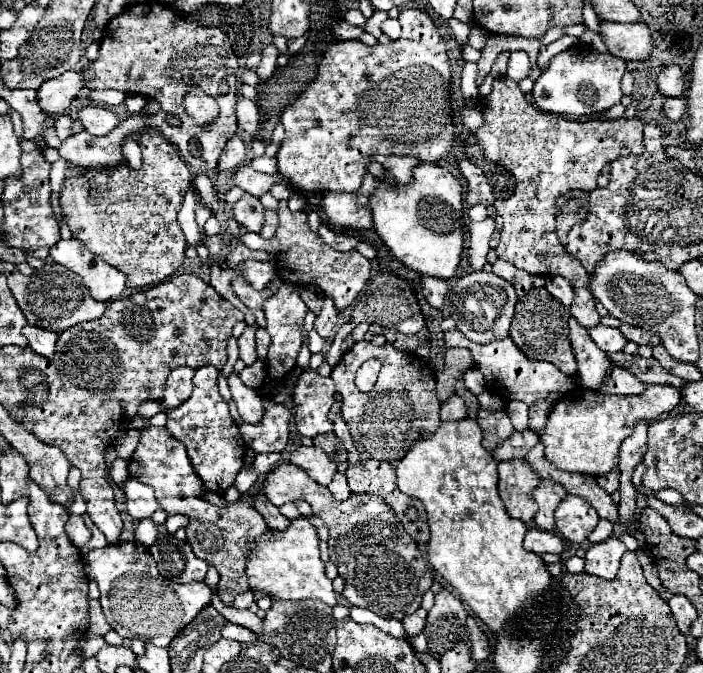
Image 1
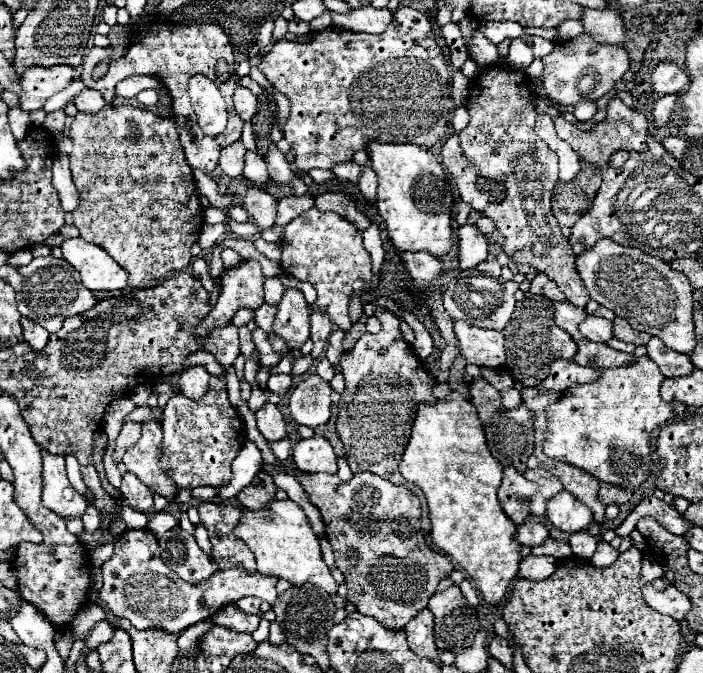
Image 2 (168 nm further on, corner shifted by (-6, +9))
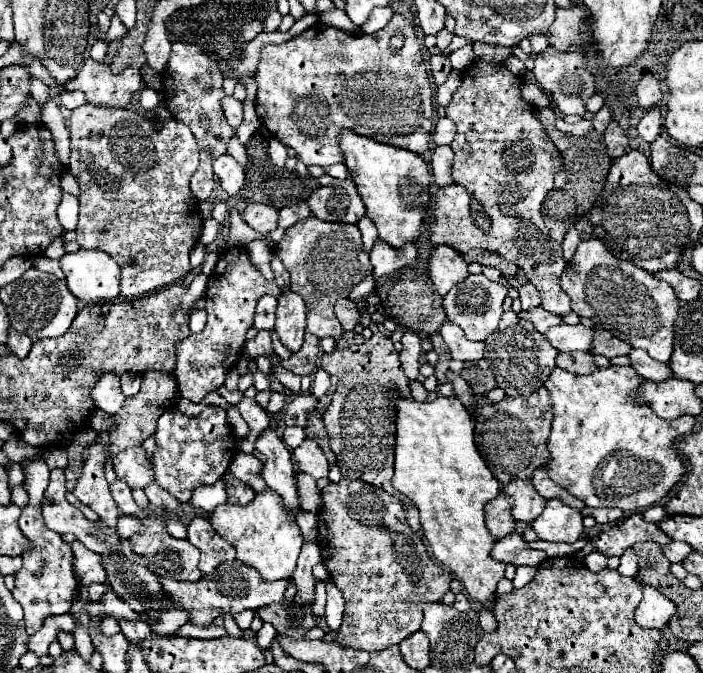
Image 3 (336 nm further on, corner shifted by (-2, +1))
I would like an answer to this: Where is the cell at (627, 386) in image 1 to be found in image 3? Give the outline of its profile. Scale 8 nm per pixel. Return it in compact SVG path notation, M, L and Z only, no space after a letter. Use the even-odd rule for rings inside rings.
M538 388L530 396L510 398L506 396L502 402L490 404L484 396L476 396L478 414L474 418L474 434L480 456L486 460L492 474L506 486L514 478L532 480L532 472L538 466L546 466L548 448L546 440L550 436L552 408L550 408L550 392L548 388Z

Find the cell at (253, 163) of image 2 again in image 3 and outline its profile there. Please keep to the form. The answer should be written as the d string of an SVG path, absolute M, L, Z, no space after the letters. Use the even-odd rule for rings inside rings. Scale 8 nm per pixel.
M234 136L230 142L228 142L227 153L231 155L242 166L246 166L248 163L248 155L244 146L238 142L238 138Z

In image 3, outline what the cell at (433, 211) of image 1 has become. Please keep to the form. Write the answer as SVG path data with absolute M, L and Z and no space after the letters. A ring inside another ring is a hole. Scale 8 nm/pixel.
M340 132L340 148L346 156L346 166L366 204L368 218L376 224L380 240L392 248L402 248L406 242L422 238L422 226L430 208L430 172L422 156L368 140L354 132Z

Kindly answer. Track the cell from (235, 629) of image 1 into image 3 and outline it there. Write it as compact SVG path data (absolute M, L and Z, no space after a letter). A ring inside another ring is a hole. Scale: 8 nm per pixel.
M218 616L218 618L214 620L214 624L216 624L216 626L222 626L222 628L228 632L228 636L234 636L234 638L242 638L242 636L244 636L244 630L238 628L234 616Z

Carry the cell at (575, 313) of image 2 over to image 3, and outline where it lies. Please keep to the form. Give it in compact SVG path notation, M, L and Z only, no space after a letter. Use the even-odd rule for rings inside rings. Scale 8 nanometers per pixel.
M542 306L532 308L532 310L528 310L528 312L520 312L518 316L520 316L520 318L524 318L524 320L530 320L530 322L536 326L536 330L538 330L538 332L542 332L542 334L546 334L546 332L548 332L548 328L562 324L562 318L560 318L558 314L546 312Z

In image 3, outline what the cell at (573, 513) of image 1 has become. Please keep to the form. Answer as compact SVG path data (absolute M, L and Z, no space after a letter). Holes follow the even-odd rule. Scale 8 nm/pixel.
M556 498L548 500L544 512L532 522L532 528L540 540L550 542L576 542L584 532L582 514Z

